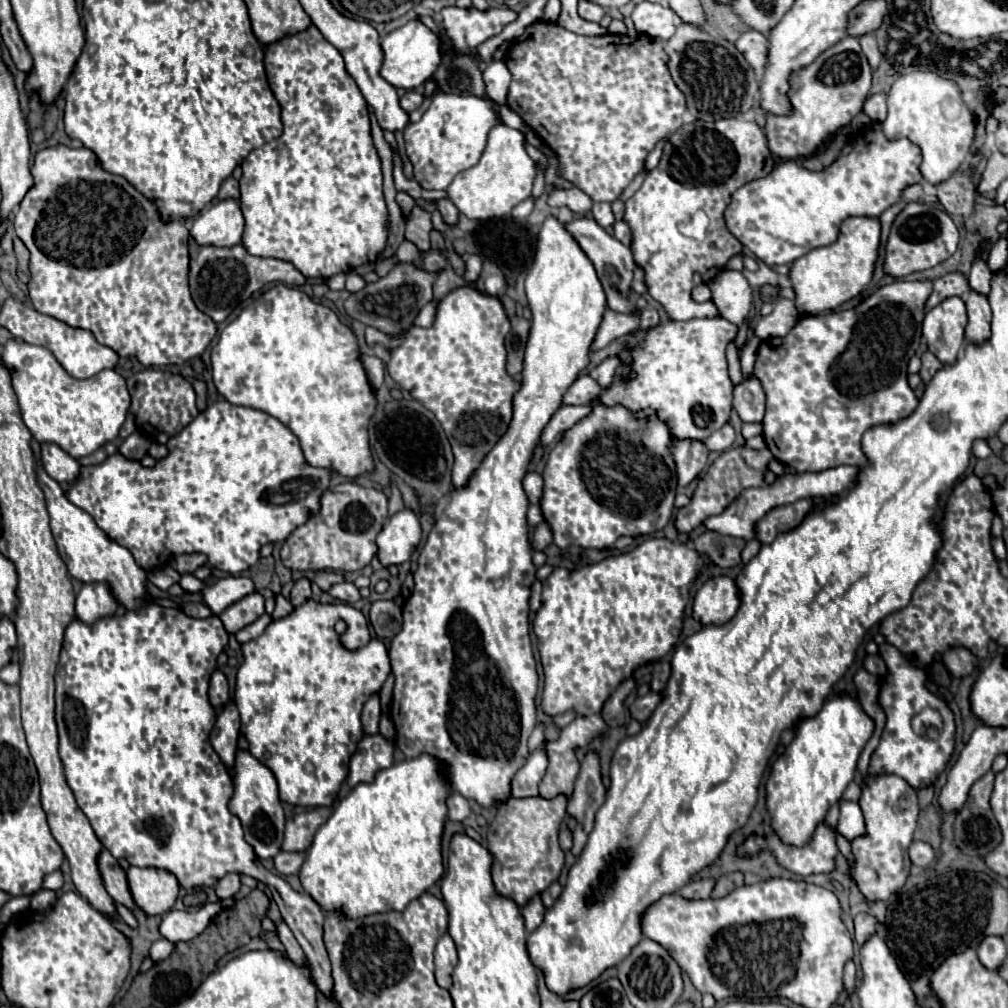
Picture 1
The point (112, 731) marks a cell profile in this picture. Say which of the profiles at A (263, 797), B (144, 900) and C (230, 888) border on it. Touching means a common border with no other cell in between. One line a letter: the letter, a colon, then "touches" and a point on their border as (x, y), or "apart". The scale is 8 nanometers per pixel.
A: touches (239, 819)
B: touches (160, 869)
C: touches (225, 875)

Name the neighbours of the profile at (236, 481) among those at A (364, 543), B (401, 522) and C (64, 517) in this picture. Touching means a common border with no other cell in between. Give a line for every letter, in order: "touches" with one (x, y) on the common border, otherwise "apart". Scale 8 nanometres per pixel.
A: touches (309, 515)
B: apart
C: touches (104, 532)

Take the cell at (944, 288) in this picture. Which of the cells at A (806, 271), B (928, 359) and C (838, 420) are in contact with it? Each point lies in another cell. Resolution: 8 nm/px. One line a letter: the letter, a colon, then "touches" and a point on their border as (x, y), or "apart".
A: apart
B: apart
C: touches (928, 297)

